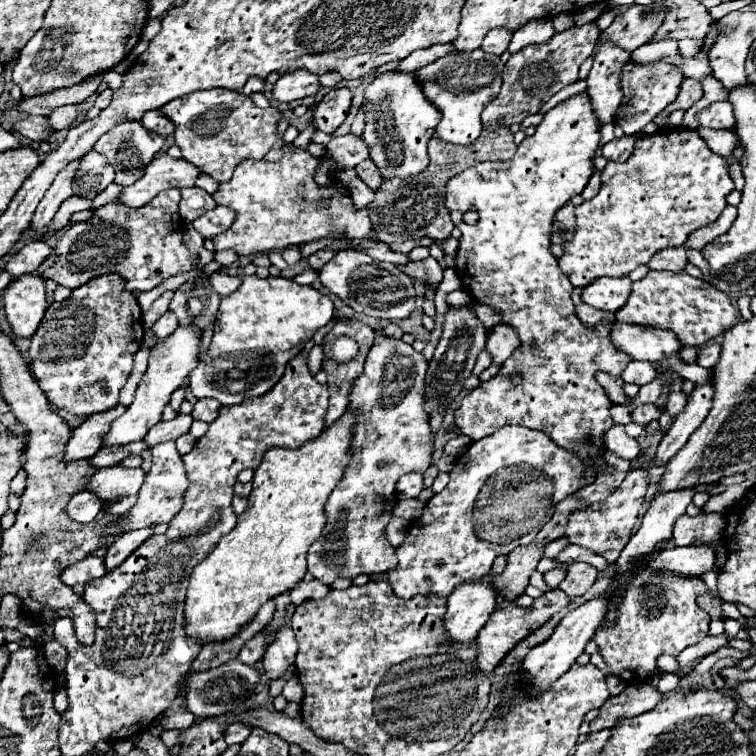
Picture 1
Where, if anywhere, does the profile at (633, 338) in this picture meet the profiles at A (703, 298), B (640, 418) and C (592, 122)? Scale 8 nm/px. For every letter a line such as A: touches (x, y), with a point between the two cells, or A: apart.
A: touches (654, 327)
B: apart
C: touches (615, 346)

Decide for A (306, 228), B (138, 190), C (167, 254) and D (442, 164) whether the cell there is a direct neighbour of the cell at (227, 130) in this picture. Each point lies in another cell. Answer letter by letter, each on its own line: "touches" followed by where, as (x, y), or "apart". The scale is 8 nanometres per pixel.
A: touches (238, 164)
B: touches (191, 163)
C: apart
D: apart

